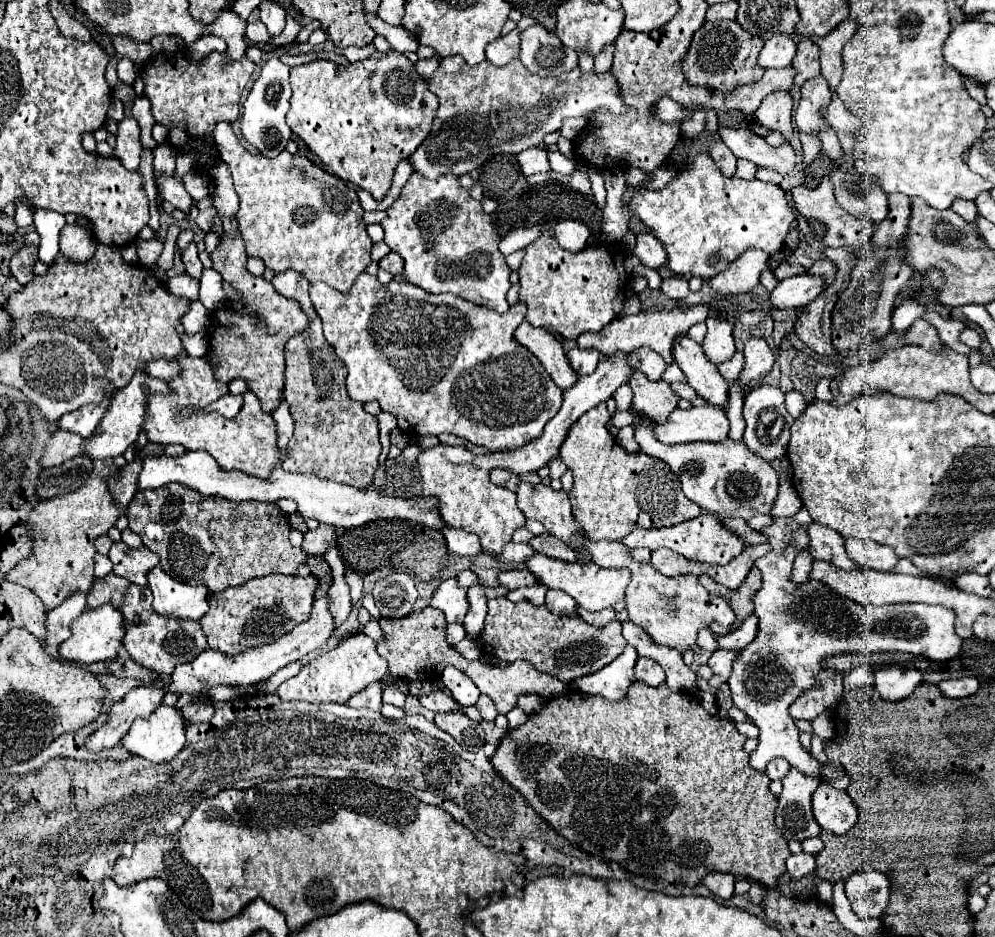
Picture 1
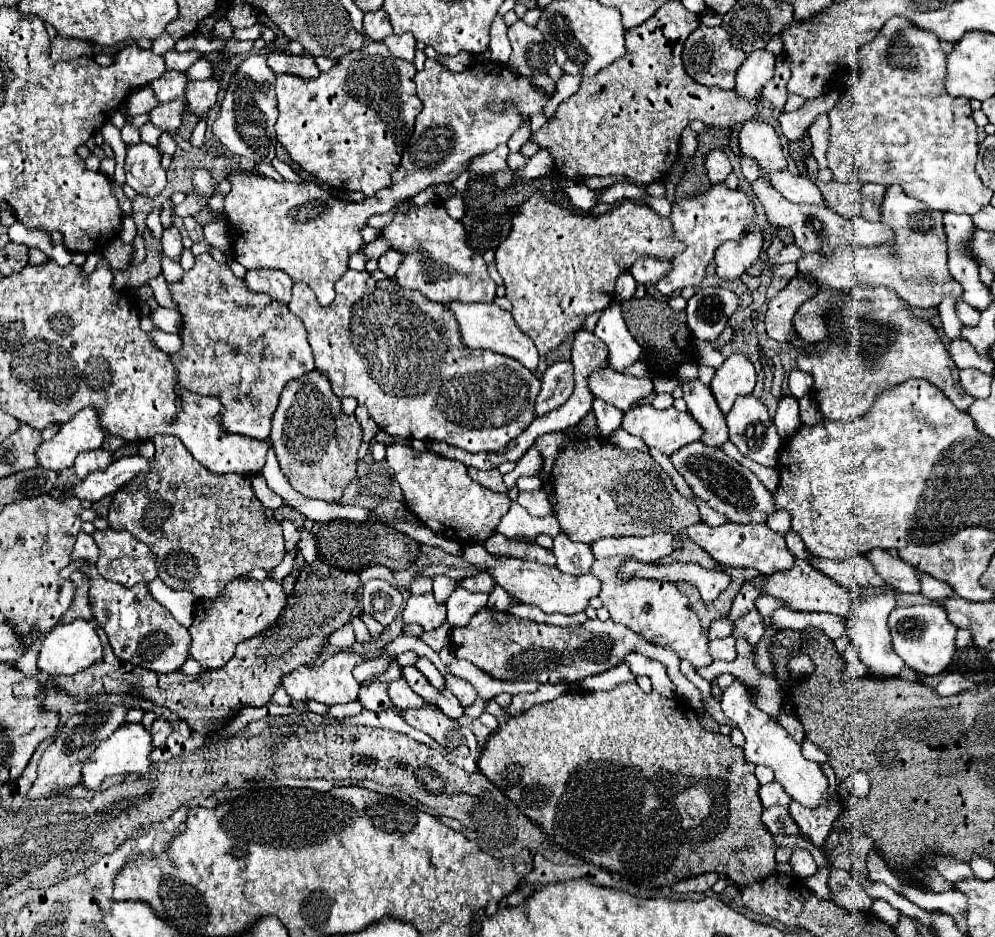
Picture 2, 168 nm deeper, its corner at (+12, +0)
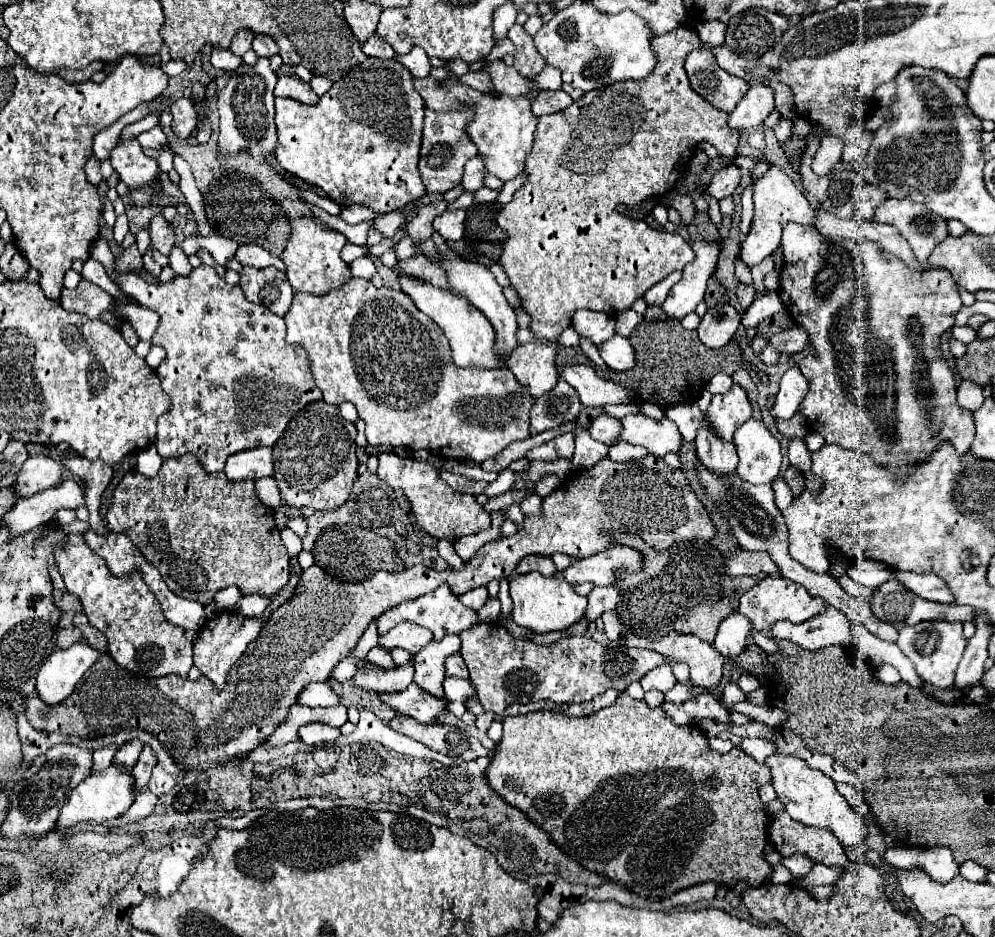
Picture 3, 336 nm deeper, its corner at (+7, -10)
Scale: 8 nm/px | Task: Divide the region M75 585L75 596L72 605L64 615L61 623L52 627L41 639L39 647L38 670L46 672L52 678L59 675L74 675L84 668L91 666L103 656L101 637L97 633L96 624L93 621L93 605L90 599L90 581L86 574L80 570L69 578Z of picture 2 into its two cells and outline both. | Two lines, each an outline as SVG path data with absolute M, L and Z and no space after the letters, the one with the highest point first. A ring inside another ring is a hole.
M80 570L69 578L75 585L75 596L72 605L64 615L61 623L69 623L77 618L93 621L93 605L90 599L90 581L86 574Z
M77 618L69 623L56 624L43 636L37 667L40 672L46 672L52 678L59 675L74 675L91 666L95 661L101 660L102 656L103 645L95 622Z

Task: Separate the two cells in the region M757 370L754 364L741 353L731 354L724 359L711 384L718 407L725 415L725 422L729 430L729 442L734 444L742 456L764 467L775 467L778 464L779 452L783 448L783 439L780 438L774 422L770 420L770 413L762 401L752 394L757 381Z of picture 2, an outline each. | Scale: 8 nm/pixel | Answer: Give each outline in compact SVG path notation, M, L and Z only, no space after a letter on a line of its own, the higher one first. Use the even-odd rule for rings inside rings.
M735 353L724 359L709 384L723 415L730 412L738 396L752 394L756 378L757 370L748 356Z
M753 394L738 396L730 412L725 415L725 422L729 430L729 442L738 448L742 456L764 467L777 466L783 439L780 438L774 422L770 420L768 409L760 399Z

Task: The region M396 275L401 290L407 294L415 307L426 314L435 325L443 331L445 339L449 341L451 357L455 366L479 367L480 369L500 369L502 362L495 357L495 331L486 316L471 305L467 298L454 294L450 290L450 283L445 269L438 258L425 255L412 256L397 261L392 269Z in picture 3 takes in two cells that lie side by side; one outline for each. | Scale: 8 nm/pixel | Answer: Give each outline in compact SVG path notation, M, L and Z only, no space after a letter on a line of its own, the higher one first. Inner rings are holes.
M425 255L412 256L410 258L397 261L392 269L395 273L411 275L423 281L430 282L436 288L450 289L448 276L442 268L438 258L425 257Z
M396 273L401 290L407 294L415 307L426 314L443 331L449 341L451 357L455 366L479 367L480 369L500 369L502 362L495 357L495 331L486 316L471 305L467 298L454 294L450 289L436 288L430 282L414 278L408 274Z

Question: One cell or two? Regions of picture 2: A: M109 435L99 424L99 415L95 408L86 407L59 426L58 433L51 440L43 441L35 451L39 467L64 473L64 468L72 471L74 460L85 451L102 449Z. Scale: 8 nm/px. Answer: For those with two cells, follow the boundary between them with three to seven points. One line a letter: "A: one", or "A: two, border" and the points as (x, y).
A: one

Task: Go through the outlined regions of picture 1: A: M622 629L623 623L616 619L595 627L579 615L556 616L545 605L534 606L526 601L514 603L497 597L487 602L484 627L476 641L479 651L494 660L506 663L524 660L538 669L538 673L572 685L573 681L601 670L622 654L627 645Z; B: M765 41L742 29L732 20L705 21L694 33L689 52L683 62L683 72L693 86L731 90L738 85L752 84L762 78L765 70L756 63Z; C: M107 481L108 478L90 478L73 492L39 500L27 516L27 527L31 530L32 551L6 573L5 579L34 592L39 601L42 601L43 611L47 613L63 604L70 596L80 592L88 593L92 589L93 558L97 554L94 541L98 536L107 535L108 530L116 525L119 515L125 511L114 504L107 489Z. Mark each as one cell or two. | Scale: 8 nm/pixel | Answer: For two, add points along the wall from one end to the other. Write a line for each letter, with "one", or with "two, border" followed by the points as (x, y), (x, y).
A: one
B: one
C: one

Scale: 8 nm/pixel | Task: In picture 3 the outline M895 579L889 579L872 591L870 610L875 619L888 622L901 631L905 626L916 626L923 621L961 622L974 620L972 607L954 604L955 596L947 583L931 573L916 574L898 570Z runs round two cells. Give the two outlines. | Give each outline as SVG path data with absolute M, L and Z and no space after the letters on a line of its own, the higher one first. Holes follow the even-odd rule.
M898 570L895 572L895 576L900 584L924 600L941 604L954 604L955 602L955 596L947 583L935 574L916 574L916 572Z
M889 579L884 584L880 584L872 591L870 610L875 619L880 622L888 622L894 629L901 631L905 626L916 626L923 621L946 621L961 622L974 620L974 611L972 607L961 606L957 604L941 604L939 602L930 602L924 600L911 590L900 584L895 579Z

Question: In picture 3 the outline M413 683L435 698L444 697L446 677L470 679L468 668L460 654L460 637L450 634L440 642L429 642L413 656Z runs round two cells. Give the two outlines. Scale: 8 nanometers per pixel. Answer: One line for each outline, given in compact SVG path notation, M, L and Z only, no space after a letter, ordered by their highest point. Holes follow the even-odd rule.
M457 634L447 635L440 642L429 642L413 656L413 683L425 693L435 698L443 698L445 658L457 651L460 651L460 637Z
M460 651L450 654L445 658L444 668L446 677L470 679L467 665L465 664L465 661L463 661Z

